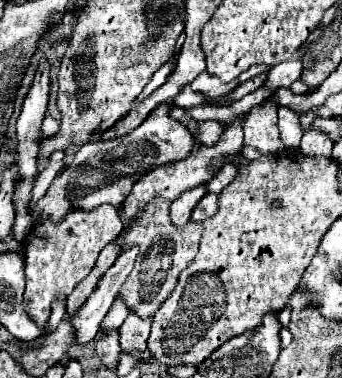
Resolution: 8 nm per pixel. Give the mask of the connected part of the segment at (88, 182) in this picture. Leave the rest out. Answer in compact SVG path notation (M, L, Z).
M161 103L135 131L125 137L85 143L73 161L69 161L69 165L63 169L63 173L51 183L45 197L37 201L33 217L41 219L41 215L49 215L51 219L61 219L69 207L85 207L91 211L101 203L109 203L119 209L133 189L133 183L137 183L137 179L141 179L149 167L165 165L189 155L193 149L189 129L171 117L171 107L171 103Z

